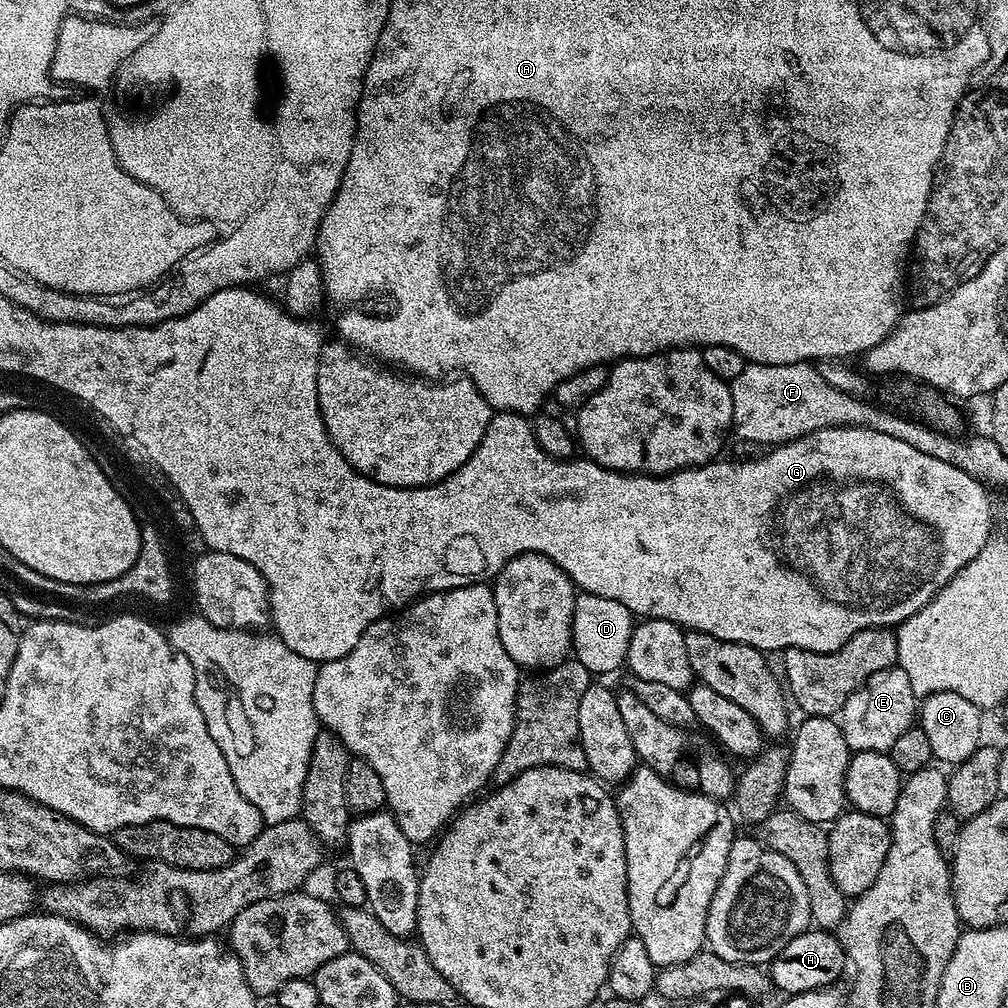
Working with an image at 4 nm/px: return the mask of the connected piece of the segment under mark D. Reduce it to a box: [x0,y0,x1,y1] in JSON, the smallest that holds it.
[571,592,634,674]

